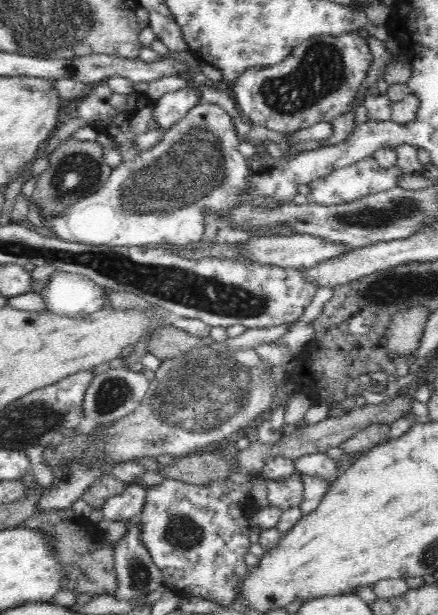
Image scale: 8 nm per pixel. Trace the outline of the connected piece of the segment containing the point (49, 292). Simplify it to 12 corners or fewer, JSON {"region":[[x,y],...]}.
{"region":[[55,271],[41,294],[50,312],[84,317],[105,307],[89,278]]}

